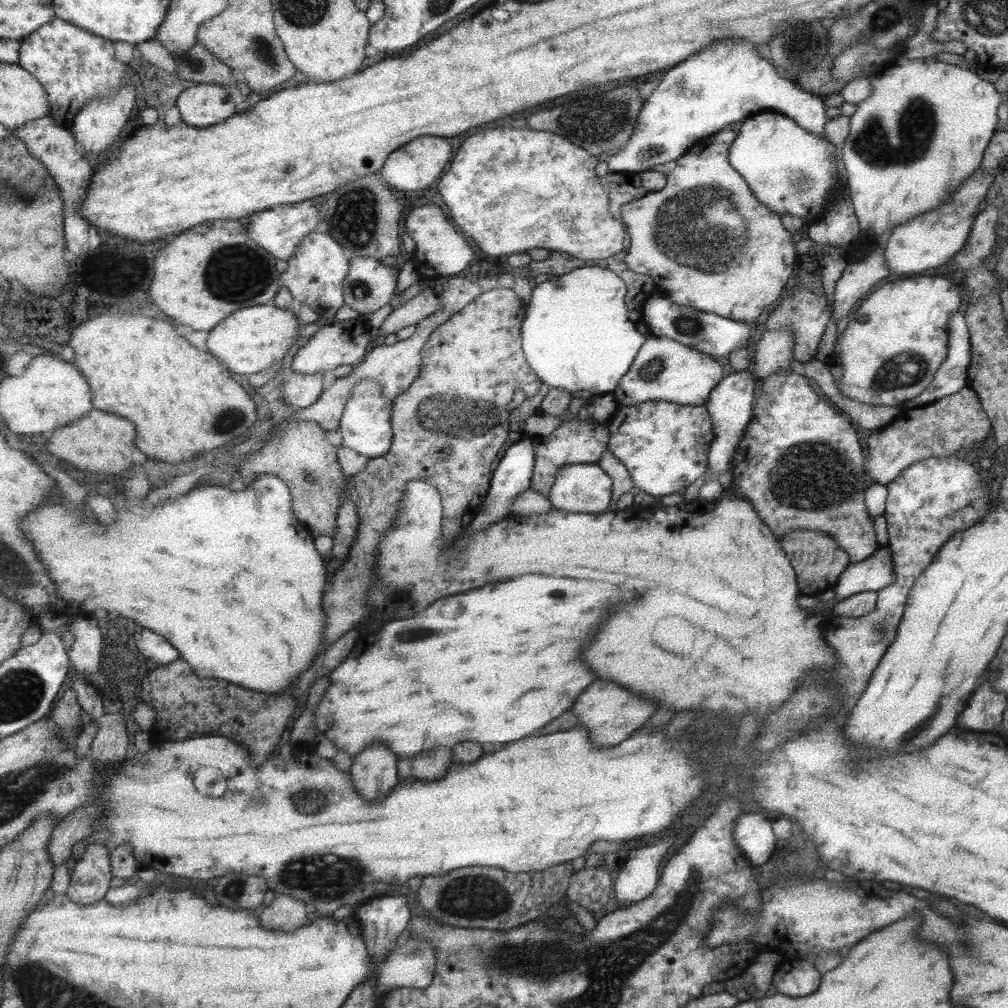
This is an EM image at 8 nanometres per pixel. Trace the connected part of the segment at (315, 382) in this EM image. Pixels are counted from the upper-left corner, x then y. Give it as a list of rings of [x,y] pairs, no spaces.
[[[294,372],[281,386],[278,388],[278,395],[282,396],[282,400],[290,406],[299,409],[313,406],[326,389],[323,386],[323,372],[317,374],[302,374]]]

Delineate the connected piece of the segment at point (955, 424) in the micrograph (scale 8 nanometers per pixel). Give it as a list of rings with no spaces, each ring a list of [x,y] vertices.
[[[969,386],[940,398],[931,405],[903,408],[893,422],[867,438],[867,476],[873,478],[874,483],[885,486],[912,462],[955,453],[959,448],[970,448],[975,442],[980,444],[990,429],[990,420],[982,410],[976,393]]]

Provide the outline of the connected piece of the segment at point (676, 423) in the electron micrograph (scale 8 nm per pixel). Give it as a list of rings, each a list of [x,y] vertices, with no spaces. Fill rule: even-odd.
[[[647,401],[635,406],[622,406],[608,420],[606,449],[625,465],[634,484],[634,490],[657,498],[686,488],[708,468],[708,452],[714,440],[712,418],[702,406],[679,406],[674,402]]]

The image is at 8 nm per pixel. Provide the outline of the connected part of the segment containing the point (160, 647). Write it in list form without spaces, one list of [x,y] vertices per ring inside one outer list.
[[[136,628],[134,634],[135,646],[139,648],[137,652],[143,652],[143,656],[159,664],[171,664],[175,660],[182,658],[182,654],[171,644],[165,640],[163,636],[147,630],[147,628]]]

